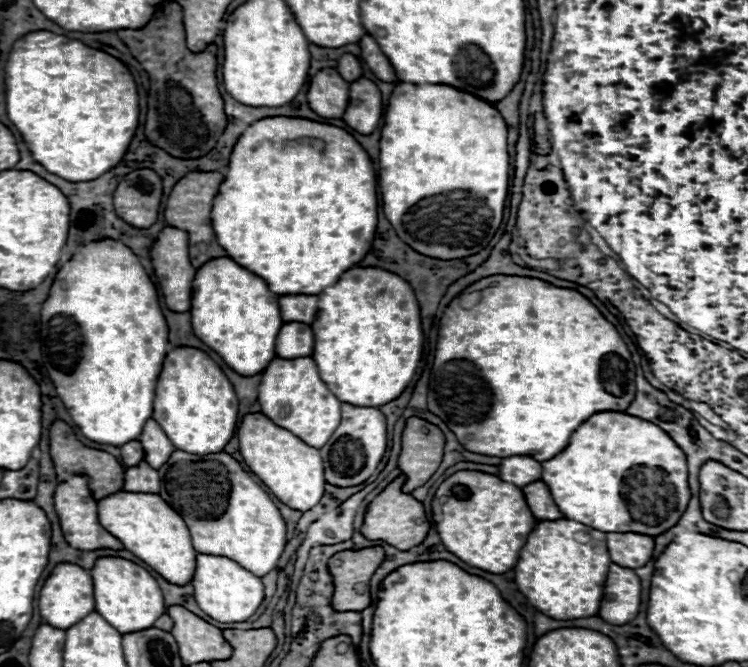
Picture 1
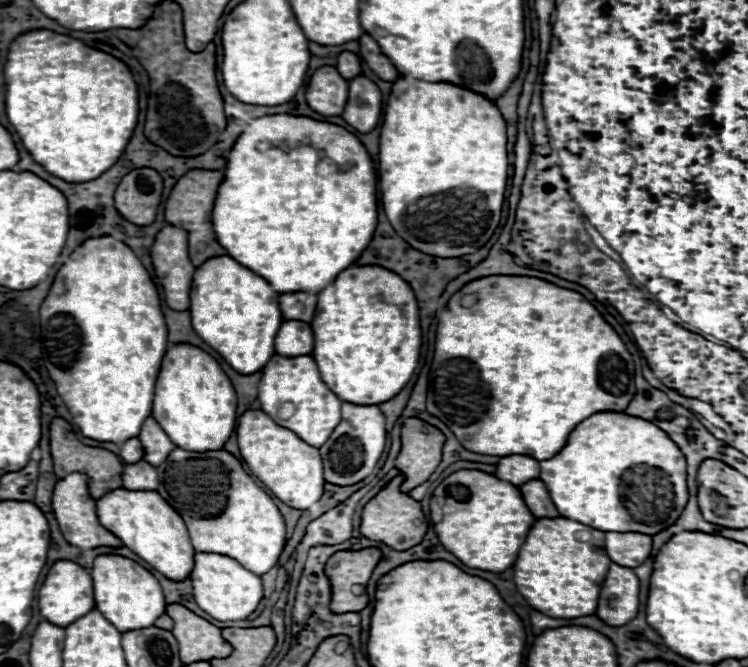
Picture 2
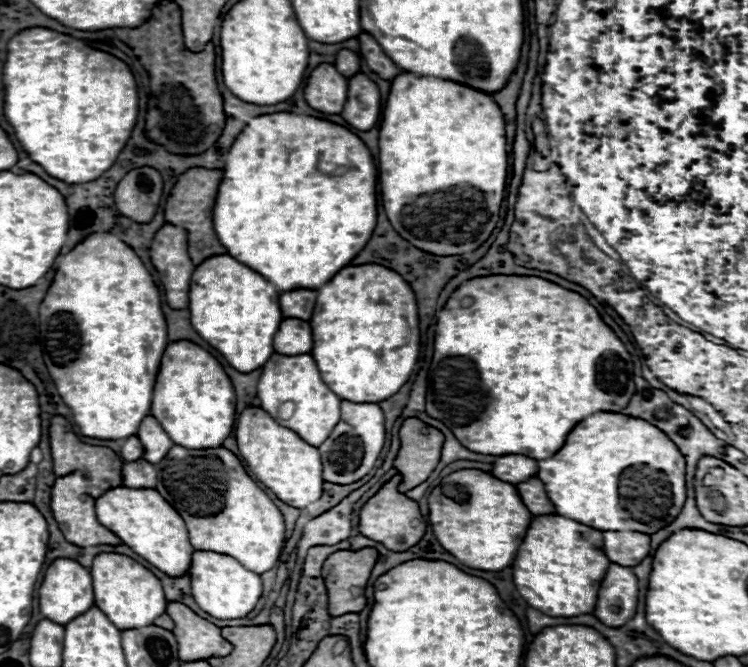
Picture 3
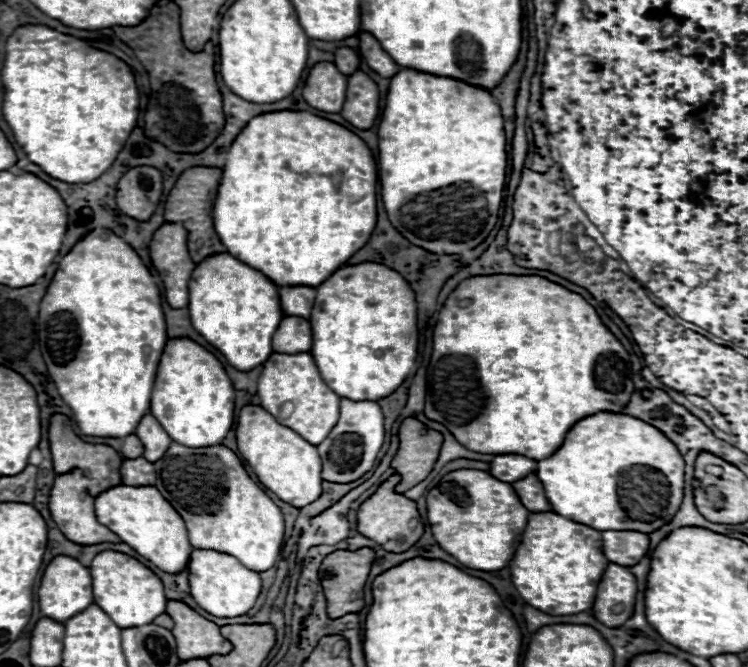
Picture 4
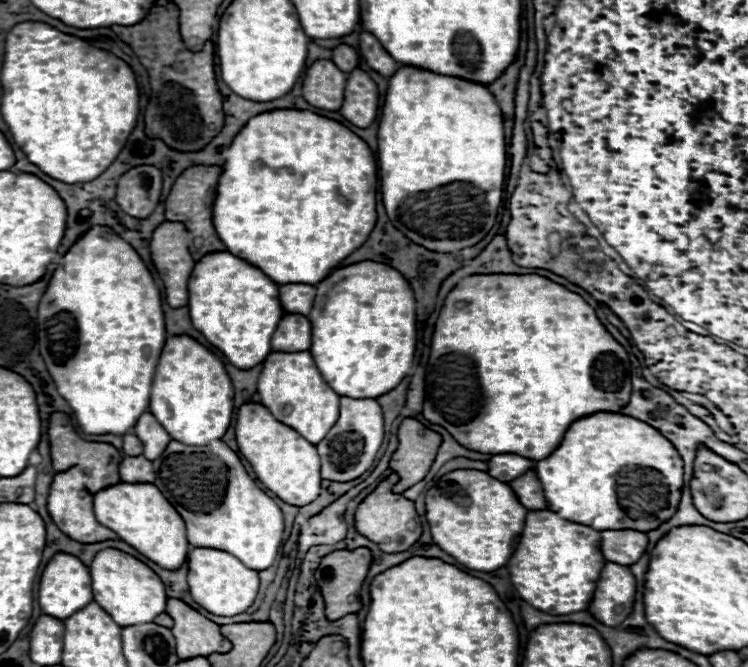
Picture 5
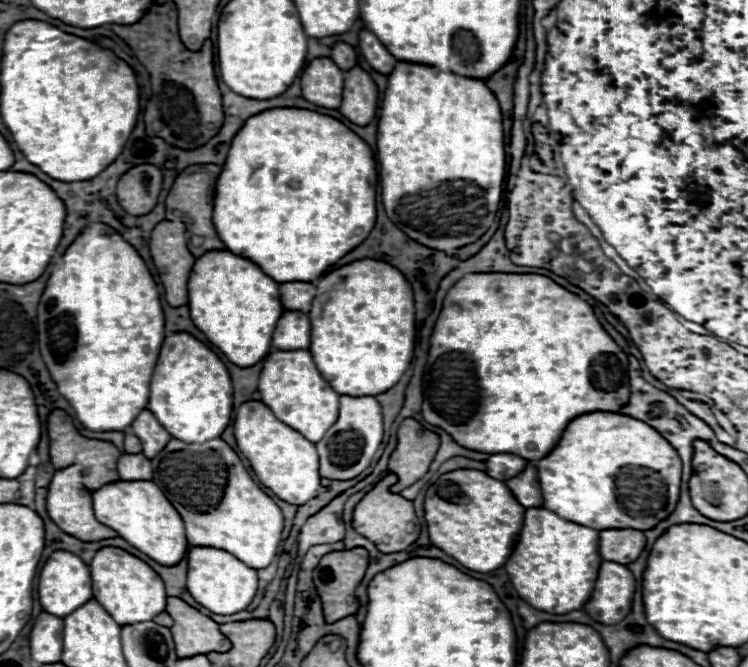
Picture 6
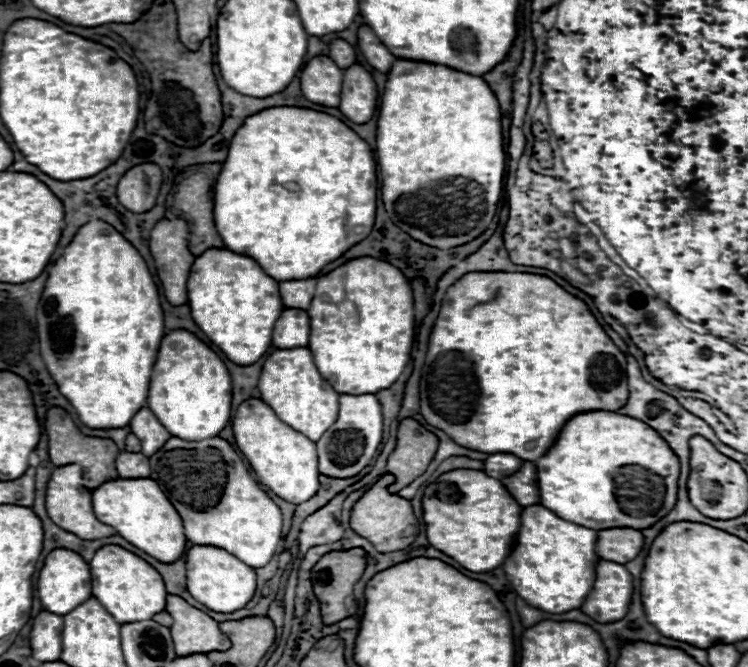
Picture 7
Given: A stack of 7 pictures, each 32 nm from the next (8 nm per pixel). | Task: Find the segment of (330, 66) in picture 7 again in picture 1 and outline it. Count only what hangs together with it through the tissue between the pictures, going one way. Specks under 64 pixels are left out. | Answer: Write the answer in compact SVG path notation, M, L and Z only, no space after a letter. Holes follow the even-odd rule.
M332 68L320 70L308 88L308 104L322 118L342 118L348 104L348 82Z

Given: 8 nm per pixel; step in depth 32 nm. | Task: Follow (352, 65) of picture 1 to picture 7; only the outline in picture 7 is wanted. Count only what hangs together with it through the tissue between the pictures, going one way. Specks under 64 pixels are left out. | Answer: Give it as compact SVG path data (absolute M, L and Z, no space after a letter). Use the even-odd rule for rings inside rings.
M334 40L334 42L330 44L330 58L332 58L342 70L346 70L346 68L350 68L350 66L356 62L356 52L354 52L354 48L352 48L348 42L344 42L344 40Z

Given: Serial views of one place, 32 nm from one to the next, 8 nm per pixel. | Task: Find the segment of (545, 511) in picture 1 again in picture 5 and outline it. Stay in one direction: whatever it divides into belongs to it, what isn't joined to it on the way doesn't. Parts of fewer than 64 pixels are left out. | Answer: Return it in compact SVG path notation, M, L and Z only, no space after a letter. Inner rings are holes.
M534 470L526 472L524 476L508 482L510 488L514 490L514 494L518 496L520 504L528 510L546 510L548 504L546 504L546 498L544 498L544 490L542 490L542 484L536 476Z

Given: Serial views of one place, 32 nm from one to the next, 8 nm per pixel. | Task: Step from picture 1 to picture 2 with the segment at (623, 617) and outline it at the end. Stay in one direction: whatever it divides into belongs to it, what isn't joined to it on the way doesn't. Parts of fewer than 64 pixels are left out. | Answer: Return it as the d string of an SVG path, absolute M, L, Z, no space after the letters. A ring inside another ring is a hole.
M612 562L602 584L596 616L606 624L626 624L626 620L632 620L638 614L638 594L640 580L634 570Z

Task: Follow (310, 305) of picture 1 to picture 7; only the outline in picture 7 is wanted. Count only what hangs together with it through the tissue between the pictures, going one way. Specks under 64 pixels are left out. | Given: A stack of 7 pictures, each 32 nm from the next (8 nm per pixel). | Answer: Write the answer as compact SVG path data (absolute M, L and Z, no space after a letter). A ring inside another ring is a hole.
M288 280L280 282L280 298L284 308L310 308L310 302L316 292L316 280Z

